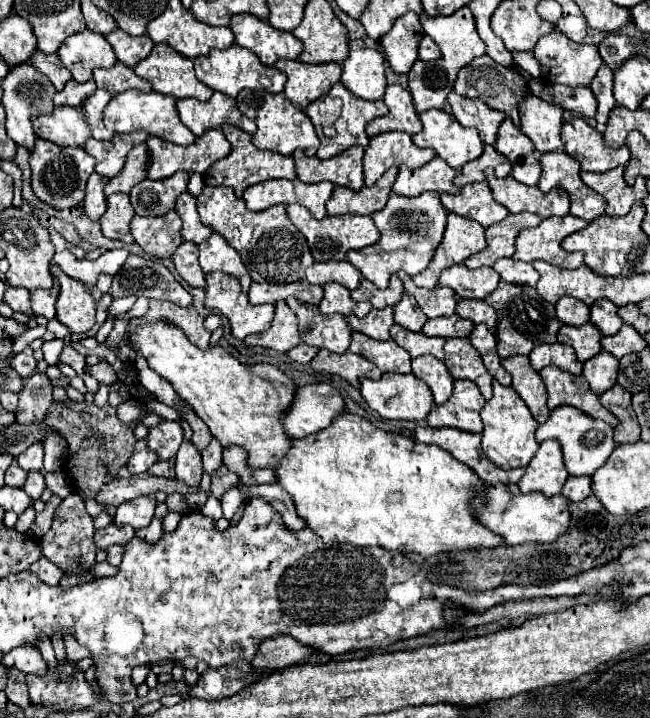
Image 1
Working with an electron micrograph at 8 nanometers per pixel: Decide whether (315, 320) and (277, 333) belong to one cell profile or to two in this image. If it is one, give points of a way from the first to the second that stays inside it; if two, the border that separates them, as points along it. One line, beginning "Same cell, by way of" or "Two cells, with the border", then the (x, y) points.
Two cells, with the border (285, 300), (285, 303), (287, 303), (289, 309), (295, 314), (295, 317), (297, 318), (299, 335), (301, 336), (302, 342)

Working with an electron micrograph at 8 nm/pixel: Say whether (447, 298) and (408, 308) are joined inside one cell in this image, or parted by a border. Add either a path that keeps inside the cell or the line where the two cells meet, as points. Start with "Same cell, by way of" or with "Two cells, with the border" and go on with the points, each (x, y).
Two cells, with the border (404, 292), (407, 292), (417, 300), (419, 307), (428, 318)

